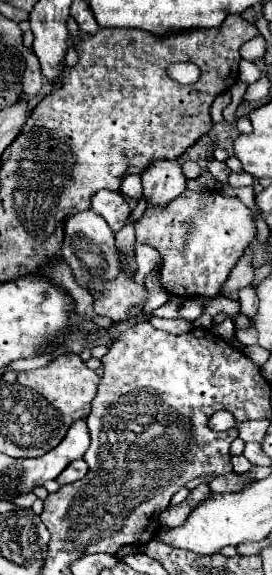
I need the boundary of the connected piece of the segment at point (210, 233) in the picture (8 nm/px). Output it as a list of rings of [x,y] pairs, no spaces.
[[[184,190],[182,196],[178,196],[174,202],[168,202],[166,206],[148,204],[142,218],[136,222],[136,244],[148,244],[160,252],[160,284],[168,294],[176,296],[218,296],[230,270],[242,256],[242,250],[254,242],[254,236],[256,226],[250,210],[236,196],[222,196],[218,190]]]

